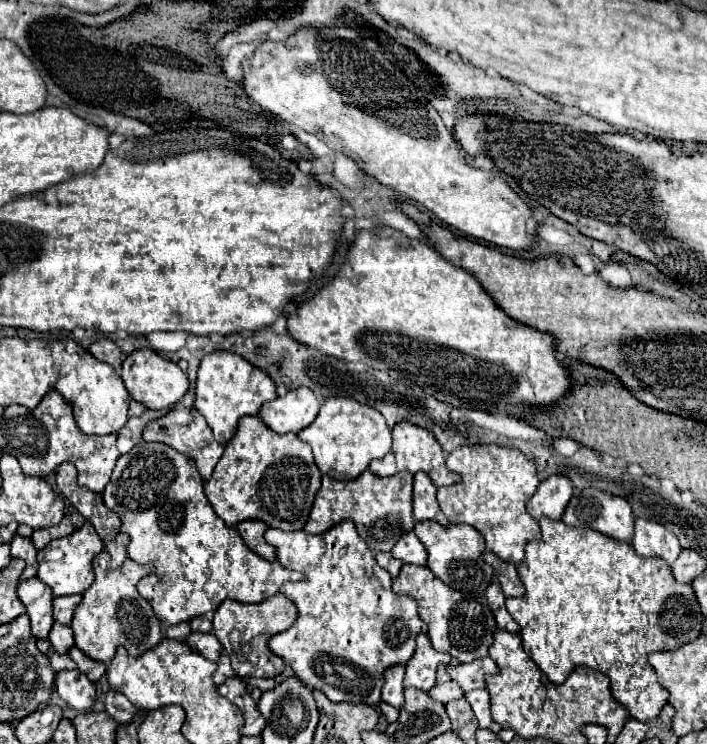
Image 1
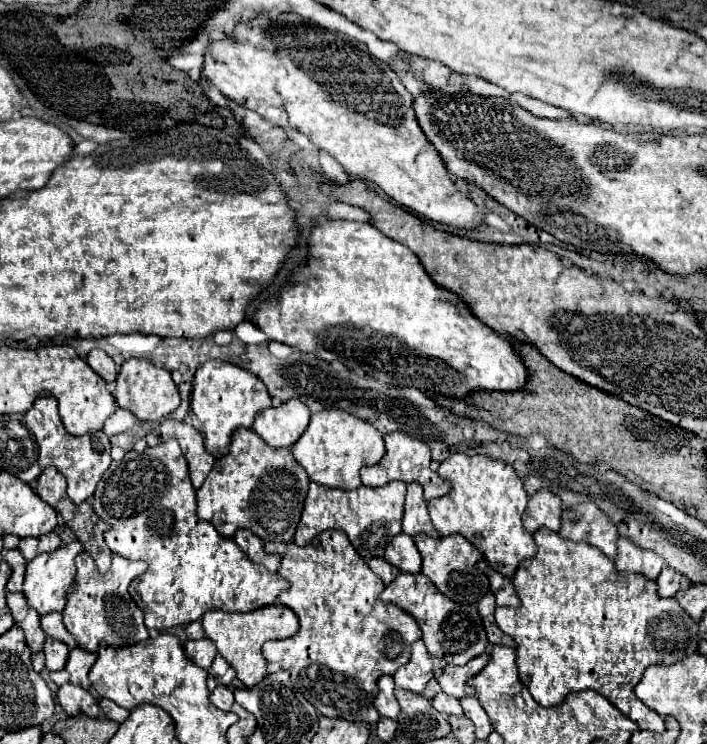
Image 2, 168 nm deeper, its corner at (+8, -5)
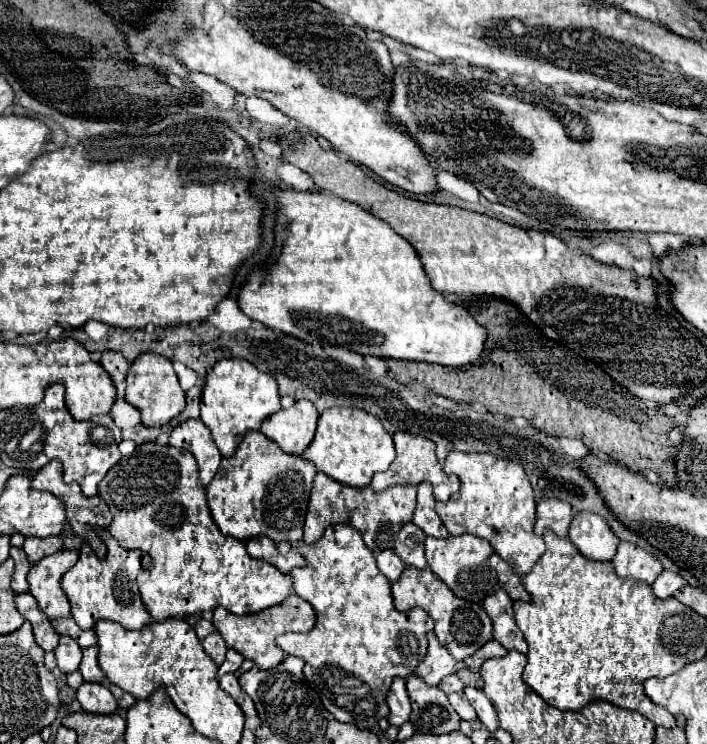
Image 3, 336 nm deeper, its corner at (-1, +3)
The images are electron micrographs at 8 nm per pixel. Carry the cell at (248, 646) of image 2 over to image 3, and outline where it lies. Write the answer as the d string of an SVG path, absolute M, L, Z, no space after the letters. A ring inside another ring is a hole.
M292 593L286 601L274 605L274 607L268 607L264 611L258 611L258 613L248 613L248 615L234 615L224 607L216 607L212 623L214 623L216 631L224 637L228 649L234 649L234 651L242 653L244 659L254 661L254 665L258 669L272 669L284 659L284 653L280 651L280 647L276 647L274 639L288 631L308 633L316 623L316 615L308 601L304 601Z

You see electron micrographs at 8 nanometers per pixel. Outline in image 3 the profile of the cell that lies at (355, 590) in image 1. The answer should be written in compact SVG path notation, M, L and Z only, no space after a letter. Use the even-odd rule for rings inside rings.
M350 525L328 527L326 533L312 545L304 541L282 541L278 543L278 551L286 553L290 549L298 549L306 565L290 571L294 577L294 593L308 601L316 611L316 625L308 633L284 633L276 639L276 645L286 655L296 655L306 661L304 677L310 681L310 687L320 695L324 707L342 723L352 723L358 727L374 727L380 719L388 715L386 693L396 675L410 675L420 659L426 655L428 639L426 633L434 629L430 615L424 609L398 611L392 603L392 583L386 575L376 567L376 559L372 551L360 539L360 533Z

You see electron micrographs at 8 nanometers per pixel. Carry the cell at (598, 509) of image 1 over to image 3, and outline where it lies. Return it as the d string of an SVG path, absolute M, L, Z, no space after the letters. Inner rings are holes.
M580 511L570 523L570 541L588 559L610 561L614 559L620 539L614 535L610 525L596 513Z

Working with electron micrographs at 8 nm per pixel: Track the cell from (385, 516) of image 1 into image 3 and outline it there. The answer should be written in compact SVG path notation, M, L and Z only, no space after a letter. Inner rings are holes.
M316 473L306 523L304 523L304 543L314 543L320 539L320 529L336 523L348 523L356 527L362 533L364 543L370 551L378 553L384 549L394 547L394 539L404 523L412 521L416 507L416 487L414 485L396 485L388 487L386 491L376 493L370 485L362 489L344 487L342 483L336 483L334 479L328 479L324 473Z

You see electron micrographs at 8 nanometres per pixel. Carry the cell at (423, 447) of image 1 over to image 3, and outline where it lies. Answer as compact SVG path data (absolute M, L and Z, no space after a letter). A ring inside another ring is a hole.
M398 431L398 433L394 433L394 445L396 445L396 459L392 461L392 465L386 471L372 477L370 485L374 487L374 491L382 491L390 485L408 485L408 483L418 485L422 481L428 481L434 487L436 501L448 501L458 491L460 479L456 475L444 473L442 465L438 463L436 451L434 451L436 445L430 439L426 439L422 435L408 433L408 431Z

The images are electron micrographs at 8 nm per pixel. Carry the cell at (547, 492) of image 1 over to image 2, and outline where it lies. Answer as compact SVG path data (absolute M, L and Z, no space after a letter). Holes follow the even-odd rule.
M537 491L525 509L523 527L527 533L535 533L539 527L557 533L561 527L561 499L551 491Z

